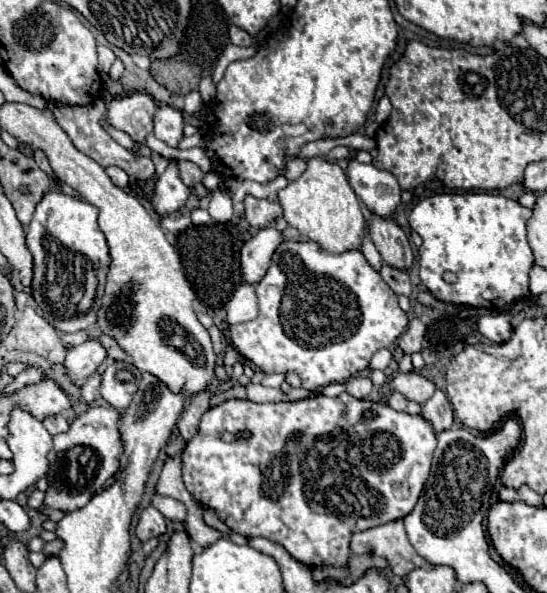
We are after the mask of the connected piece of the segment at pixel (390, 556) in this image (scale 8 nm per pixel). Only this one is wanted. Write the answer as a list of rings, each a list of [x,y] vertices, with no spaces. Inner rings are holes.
[[[391,521],[385,525],[355,533],[351,537],[349,547],[353,553],[375,553],[385,557],[389,561],[391,571],[401,577],[415,571],[415,567],[431,567],[411,547],[403,521]]]

